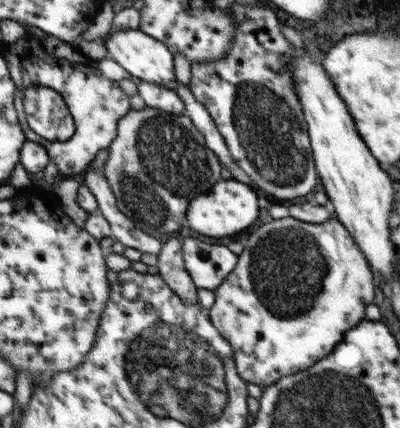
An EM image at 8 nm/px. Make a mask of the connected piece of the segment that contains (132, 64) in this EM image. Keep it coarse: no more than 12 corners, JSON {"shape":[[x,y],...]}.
{"shape":[[139,28],[118,29],[108,57],[132,77],[176,91],[173,54]]}

